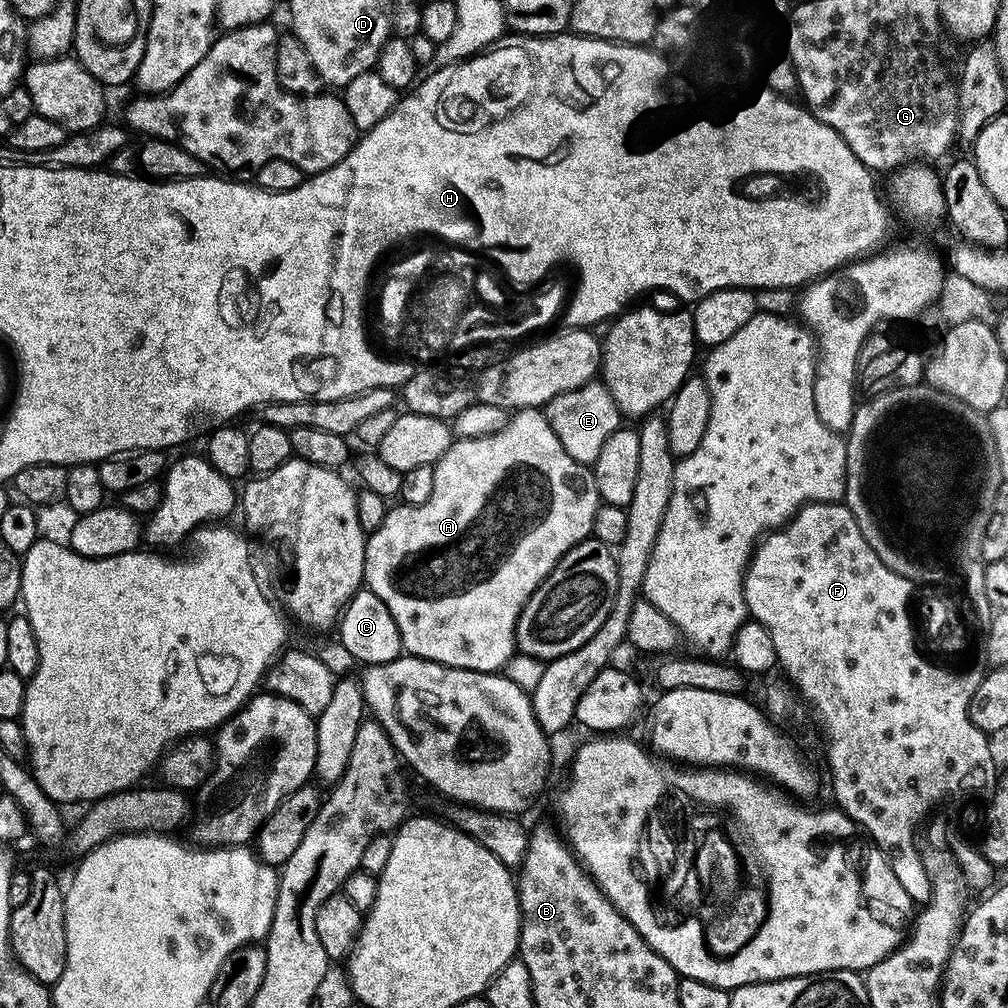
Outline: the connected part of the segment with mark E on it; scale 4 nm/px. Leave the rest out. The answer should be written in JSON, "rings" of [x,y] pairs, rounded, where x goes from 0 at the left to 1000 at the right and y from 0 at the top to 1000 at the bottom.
{"rings":[[[584,379],[554,391],[543,401],[542,412],[565,454],[584,462],[590,461],[593,450],[597,450],[597,442],[601,442],[601,435],[605,435],[617,421],[615,405],[598,379]]]}

